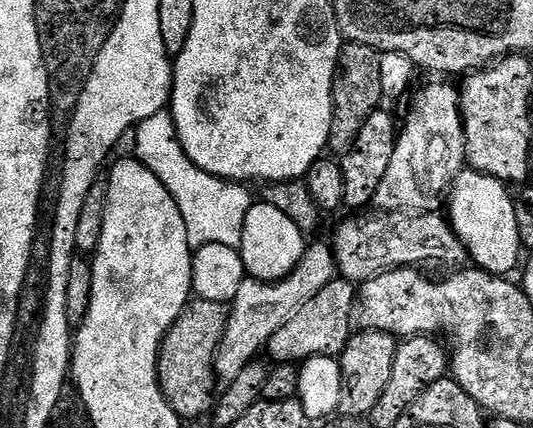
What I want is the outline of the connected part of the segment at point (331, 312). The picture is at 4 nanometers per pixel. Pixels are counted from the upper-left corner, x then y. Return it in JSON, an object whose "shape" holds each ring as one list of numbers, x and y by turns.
{"shape":[[334,279,310,299,303,303,295,315,275,335,271,335,267,346,270,362,278,365,297,365,311,360,313,357,340,358,343,347,347,347,351,334,355,329,355,310,357,308,357,289,354,282]]}

